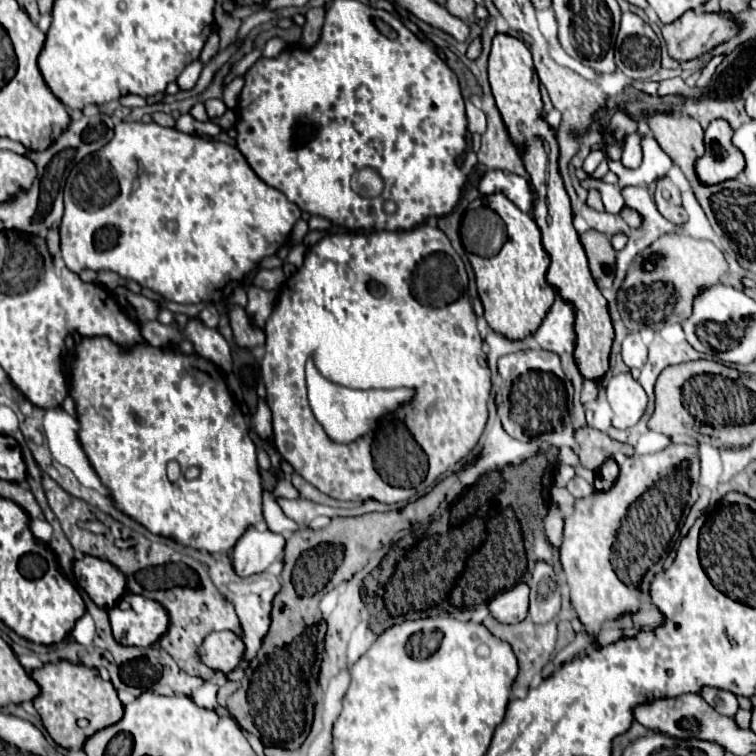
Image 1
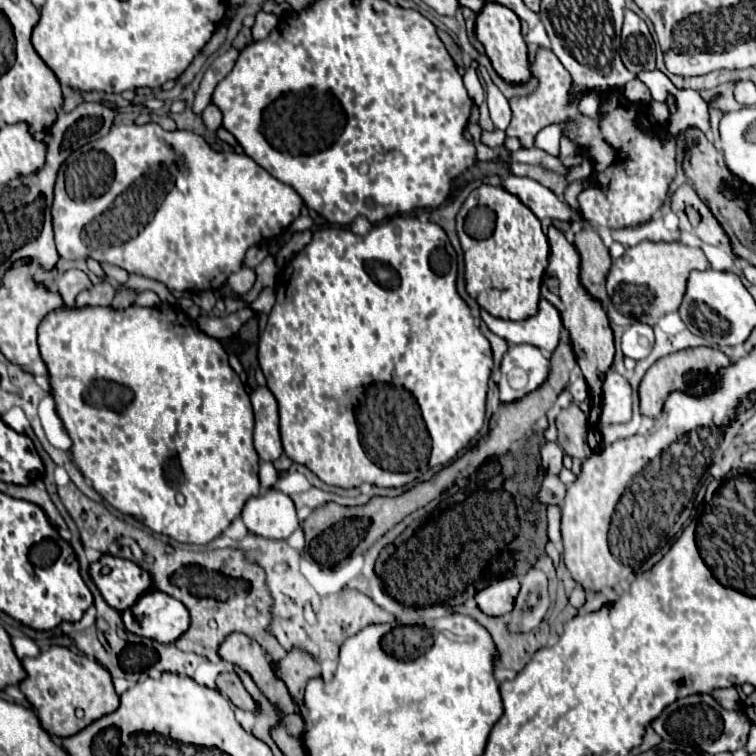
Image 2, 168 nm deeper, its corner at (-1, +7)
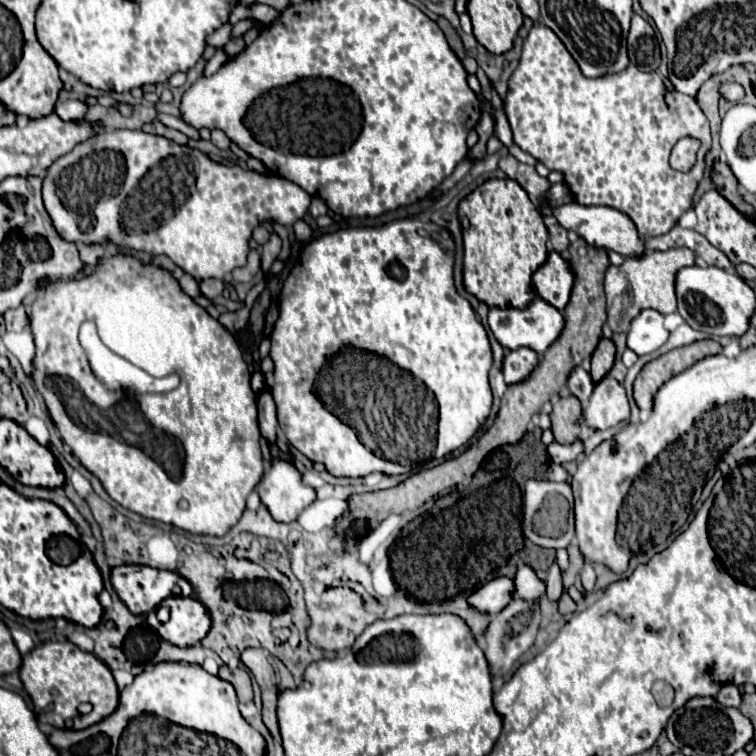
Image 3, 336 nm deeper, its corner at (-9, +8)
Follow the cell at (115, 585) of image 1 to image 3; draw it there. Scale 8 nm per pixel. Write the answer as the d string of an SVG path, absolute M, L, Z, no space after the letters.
M120 565L112 569L112 587L120 601L134 613L142 615L152 611L162 599L172 595L174 585L180 587L180 595L190 595L192 587L184 577L172 571L160 571L146 565Z

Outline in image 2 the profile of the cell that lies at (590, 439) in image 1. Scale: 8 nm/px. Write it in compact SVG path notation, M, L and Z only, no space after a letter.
M570 404L562 408L556 416L558 426L558 446L572 458L584 460L584 442L586 442L586 414L578 408L578 404Z

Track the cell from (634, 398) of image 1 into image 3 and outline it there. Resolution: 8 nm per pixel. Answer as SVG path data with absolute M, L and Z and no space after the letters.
M610 375L596 383L588 407L584 409L584 419L592 429L610 429L630 419L630 403L624 385Z

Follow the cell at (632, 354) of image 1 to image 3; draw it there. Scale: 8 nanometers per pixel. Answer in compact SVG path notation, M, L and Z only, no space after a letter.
M646 309L640 313L628 331L628 347L636 355L648 355L662 347L668 339L668 331L664 329L664 315L654 309Z

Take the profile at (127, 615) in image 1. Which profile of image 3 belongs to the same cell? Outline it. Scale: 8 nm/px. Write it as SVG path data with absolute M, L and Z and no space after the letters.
M168 597L164 605L170 609L170 619L166 623L154 619L156 611L150 611L146 621L158 631L162 639L176 647L196 645L210 629L210 613L206 607L192 597Z

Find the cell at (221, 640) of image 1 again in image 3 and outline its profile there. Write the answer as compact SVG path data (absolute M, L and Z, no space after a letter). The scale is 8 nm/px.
M244 649L242 663L252 671L254 679L258 681L258 685L262 689L264 725L272 733L274 741L282 741L280 729L278 729L276 705L278 705L280 693L290 689L290 685L282 687L282 677L286 673L284 673L284 669L280 669L280 661L276 657L272 657L272 653L268 653L266 649Z

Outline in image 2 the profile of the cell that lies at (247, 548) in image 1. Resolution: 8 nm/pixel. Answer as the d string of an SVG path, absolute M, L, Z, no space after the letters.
M276 486L262 490L260 496L250 498L244 504L242 520L252 534L272 540L288 538L298 528L296 506L292 498L280 492Z

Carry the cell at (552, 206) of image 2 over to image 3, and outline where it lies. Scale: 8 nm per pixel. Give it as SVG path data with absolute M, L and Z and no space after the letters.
M542 201L542 213L548 217L554 217L562 227L566 227L568 231L578 233L582 239L586 239L588 245L592 247L602 247L602 249L612 249L624 257L628 255L640 255L644 253L644 245L640 245L640 237L636 233L636 225L632 225L630 217L612 209L612 207L586 207L580 205L576 201L552 207L548 201Z

